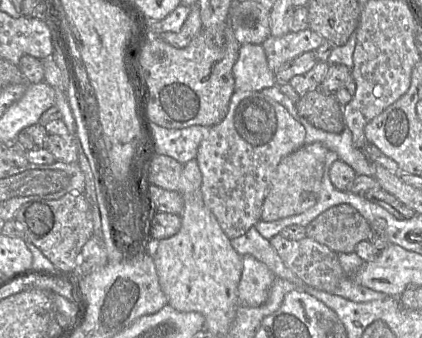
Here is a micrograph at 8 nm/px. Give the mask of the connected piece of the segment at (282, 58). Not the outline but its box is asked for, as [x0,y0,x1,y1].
[261,28,324,72]

